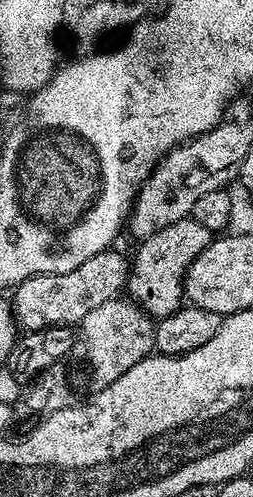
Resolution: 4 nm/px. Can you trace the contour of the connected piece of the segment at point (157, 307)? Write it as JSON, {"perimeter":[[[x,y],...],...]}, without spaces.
{"perimeter":[[[192,218],[176,221],[143,238],[128,267],[125,290],[129,298],[155,321],[168,317],[168,313],[176,313],[184,303],[185,273],[194,258],[210,244],[211,238],[212,232],[204,229],[204,225],[196,225]]]}

